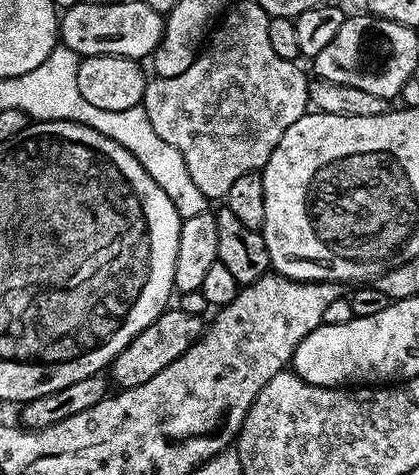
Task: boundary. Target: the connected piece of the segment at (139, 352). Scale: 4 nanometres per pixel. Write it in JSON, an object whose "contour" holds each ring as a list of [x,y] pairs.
{"contour":[[[168,307],[163,310],[162,315],[153,319],[145,331],[141,331],[126,347],[112,359],[109,366],[109,377],[112,382],[116,381],[119,389],[129,387],[141,387],[141,383],[146,383],[157,375],[157,371],[165,371],[173,359],[181,359],[189,347],[193,347],[203,336],[205,321],[203,317],[198,317],[192,313],[181,311],[177,307]]]}

